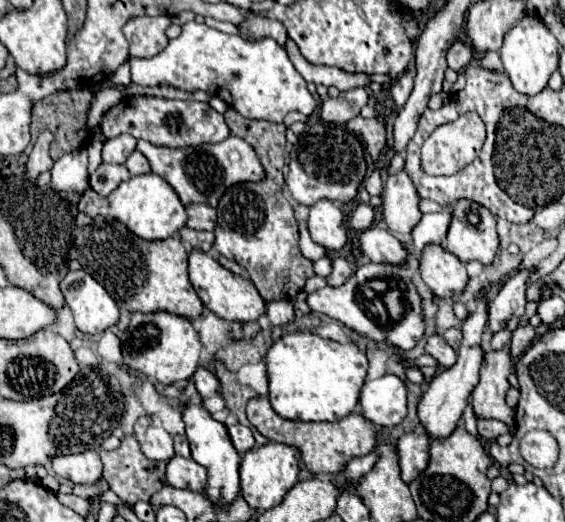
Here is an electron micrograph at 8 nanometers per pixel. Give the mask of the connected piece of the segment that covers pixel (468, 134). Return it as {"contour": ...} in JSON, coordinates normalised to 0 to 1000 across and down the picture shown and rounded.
{"contour":[[[830,215],[830,218],[819,218],[812,222],[809,230],[802,234],[791,234],[791,238],[781,238],[749,276],[745,284],[745,310],[749,310],[749,326],[756,333],[805,333],[812,330],[816,322],[823,322],[830,310],[837,310],[848,291],[851,291],[851,280],[858,272],[860,243],[855,238],[855,230]]]}

